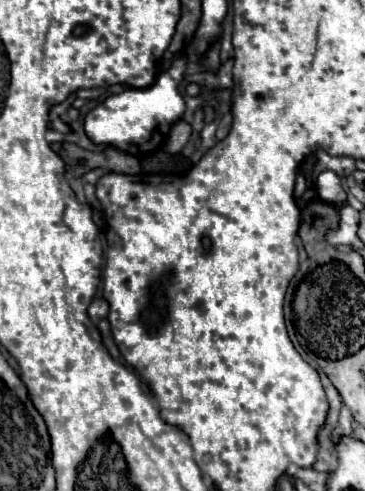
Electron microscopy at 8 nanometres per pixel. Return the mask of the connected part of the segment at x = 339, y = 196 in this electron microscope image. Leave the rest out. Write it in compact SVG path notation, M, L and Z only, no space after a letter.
M322 171L316 177L316 185L318 185L318 195L326 203L342 205L346 201L346 193L342 189L342 179L334 171Z

